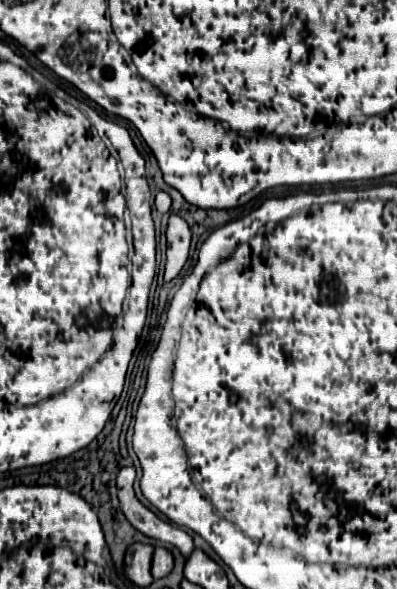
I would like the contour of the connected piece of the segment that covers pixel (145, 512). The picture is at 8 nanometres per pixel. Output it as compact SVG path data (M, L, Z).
M122 468L118 474L118 498L120 498L120 506L124 516L128 518L128 522L144 532L150 538L156 538L164 544L172 544L176 546L184 556L188 556L194 550L194 540L188 532L184 532L182 528L158 518L152 510L148 510L134 494L134 480L136 480L136 472L134 468Z

